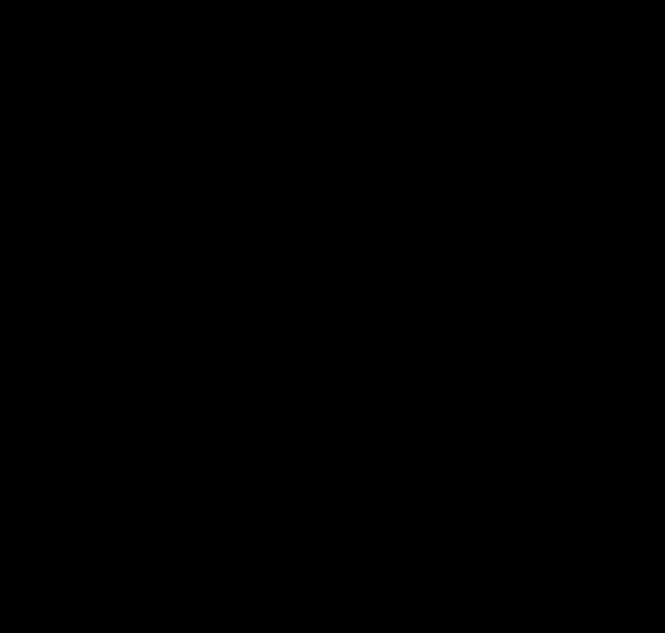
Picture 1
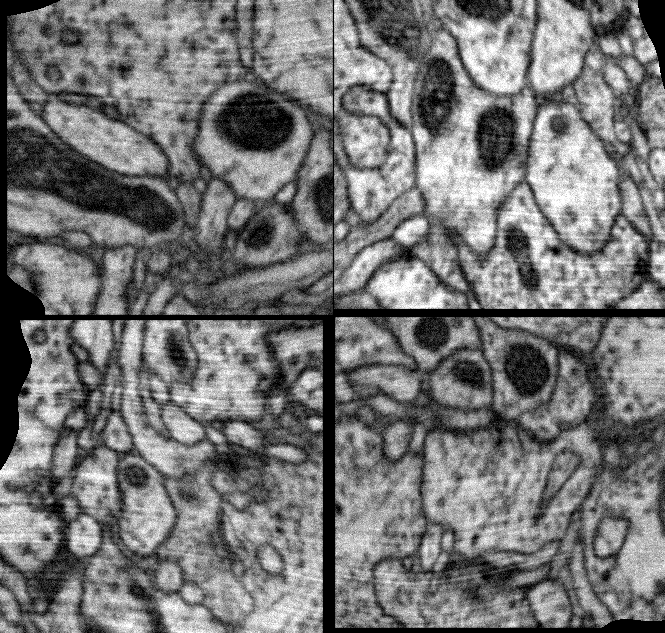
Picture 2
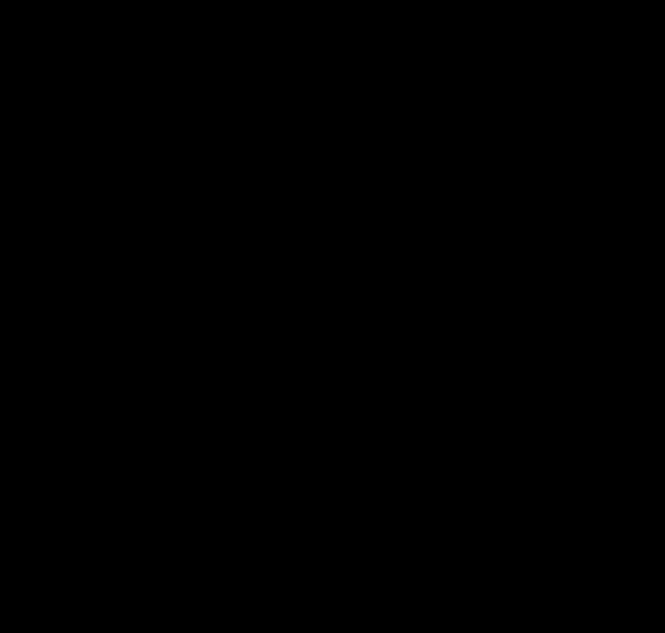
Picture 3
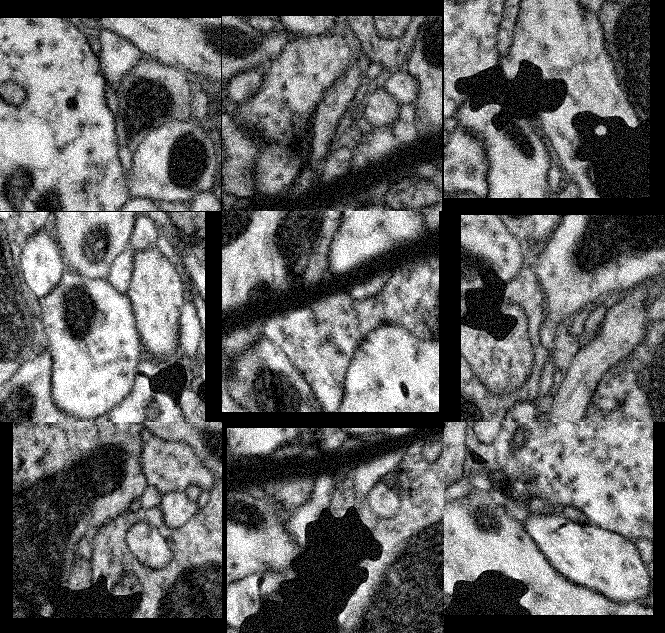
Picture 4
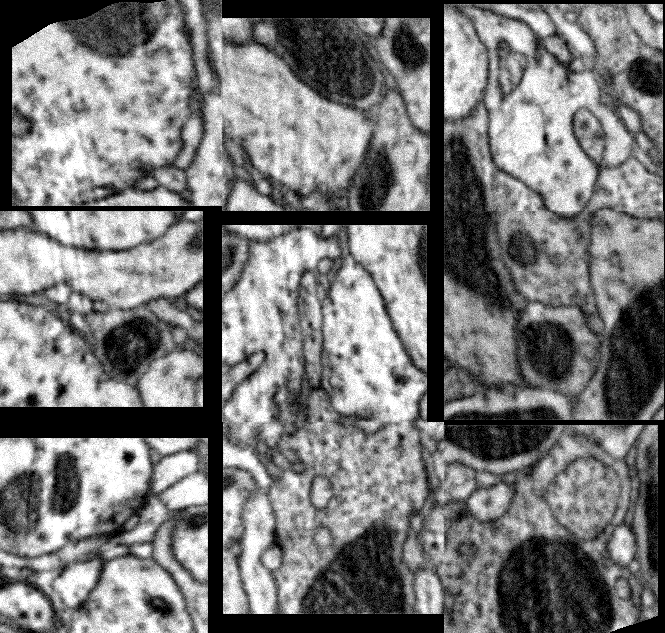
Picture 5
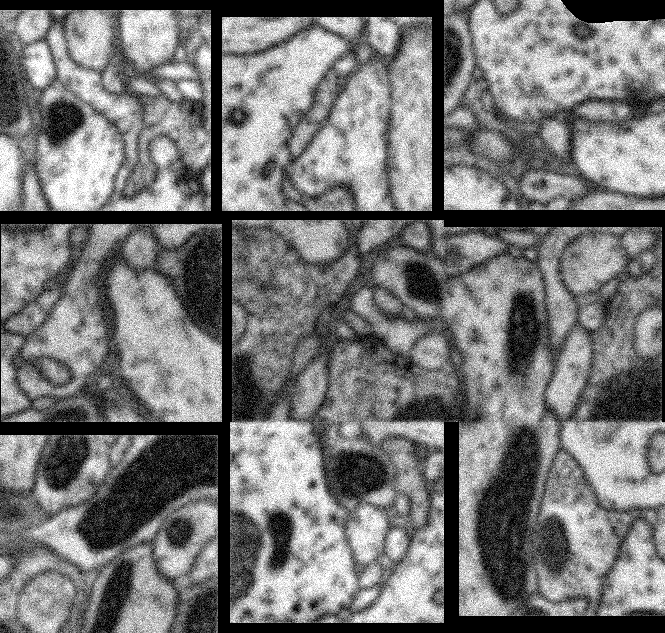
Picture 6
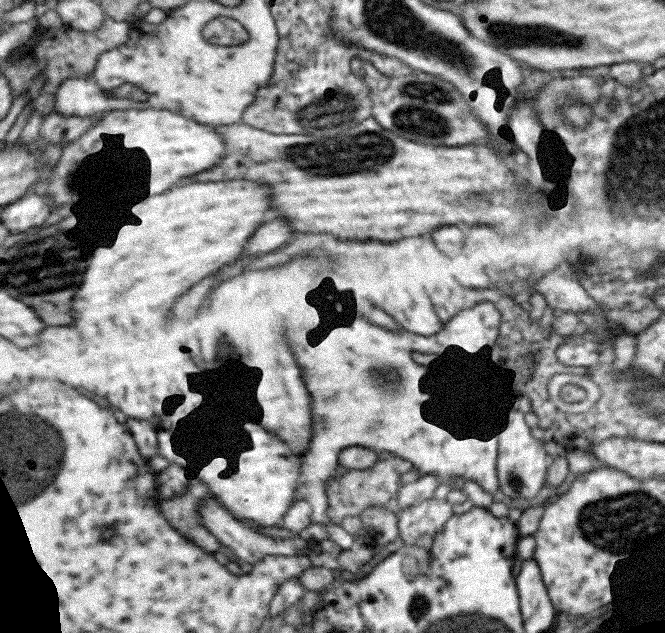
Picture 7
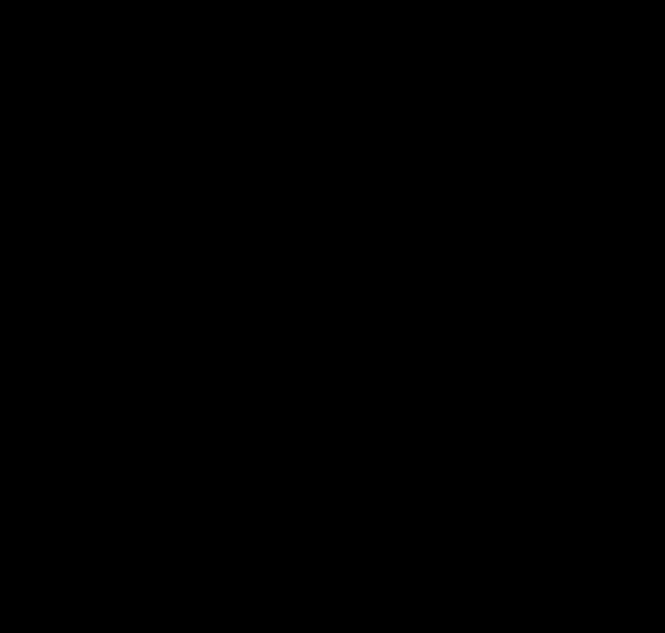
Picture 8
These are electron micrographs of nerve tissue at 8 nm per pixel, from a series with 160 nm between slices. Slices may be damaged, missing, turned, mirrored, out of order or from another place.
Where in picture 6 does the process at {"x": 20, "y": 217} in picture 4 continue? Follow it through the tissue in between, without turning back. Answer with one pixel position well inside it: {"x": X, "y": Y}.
{"x": 32, "y": 24}

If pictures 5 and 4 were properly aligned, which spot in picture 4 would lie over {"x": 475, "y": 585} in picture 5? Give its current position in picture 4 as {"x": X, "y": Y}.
{"x": 142, "y": 582}

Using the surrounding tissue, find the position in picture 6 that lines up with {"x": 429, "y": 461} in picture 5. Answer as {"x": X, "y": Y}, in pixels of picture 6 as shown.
{"x": 362, "y": 300}

